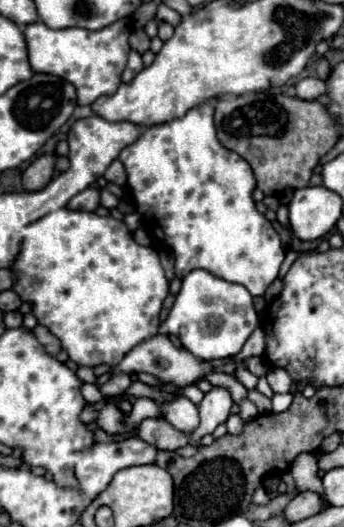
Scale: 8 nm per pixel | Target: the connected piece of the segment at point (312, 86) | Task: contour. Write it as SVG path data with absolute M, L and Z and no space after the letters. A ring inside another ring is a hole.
M305 78L305 80L299 80L295 84L295 88L305 88L303 92L299 92L299 96L305 96L305 98L317 98L319 94L325 94L325 82L317 82L317 78Z

